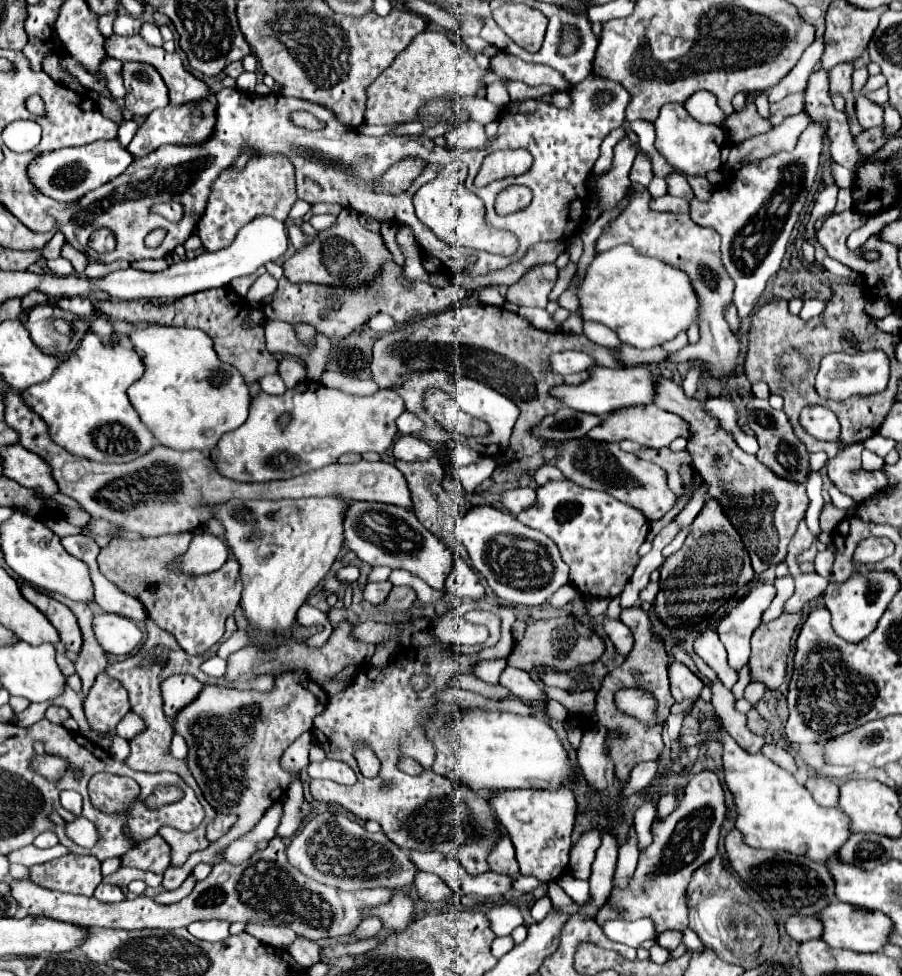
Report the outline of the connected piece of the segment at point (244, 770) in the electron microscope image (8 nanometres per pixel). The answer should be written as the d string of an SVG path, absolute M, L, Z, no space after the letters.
M296 671L274 677L274 687L270 691L206 685L196 701L178 713L174 719L174 731L188 743L190 751L186 761L206 801L218 813L238 815L238 821L222 839L210 843L208 849L194 853L182 867L168 867L162 881L166 891L178 889L198 863L218 865L224 847L256 827L266 809L284 795L292 775L282 771L280 757L290 743L294 743L304 731L310 731L312 719L320 715L326 705L328 695L324 689L316 685L316 681L308 681L304 673Z

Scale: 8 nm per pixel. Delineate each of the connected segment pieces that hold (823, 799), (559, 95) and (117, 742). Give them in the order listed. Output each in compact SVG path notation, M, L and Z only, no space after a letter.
M814 775L814 777L810 777L806 781L804 787L810 791L810 795L820 805L824 805L824 807L836 807L836 801L838 801L838 785L832 779L828 779L824 775Z
M557 92L551 95L544 95L538 98L541 101L551 103L558 108L568 108L571 104L571 99L566 92Z
M117 734L112 736L112 749L110 749L110 755L114 757L114 759L118 759L118 761L124 761L128 755L128 751L130 751L130 747L128 747L128 741L126 739L122 739L122 737L118 737Z

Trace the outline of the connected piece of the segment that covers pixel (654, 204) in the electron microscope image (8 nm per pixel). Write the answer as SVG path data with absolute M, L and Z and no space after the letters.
M664 195L652 198L650 207L656 211L670 211L670 213L688 213L688 201L686 199Z

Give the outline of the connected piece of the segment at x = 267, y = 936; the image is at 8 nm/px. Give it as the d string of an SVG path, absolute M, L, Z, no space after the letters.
M246 925L246 931L250 935L254 935L258 941L274 945L274 947L282 947L282 945L290 945L296 939L296 933L288 927L274 927L274 925Z

